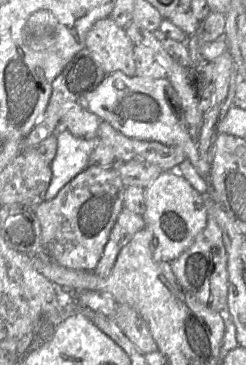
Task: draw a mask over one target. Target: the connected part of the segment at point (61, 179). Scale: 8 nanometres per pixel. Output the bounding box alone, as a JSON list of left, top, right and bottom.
[45,130,99,200]

